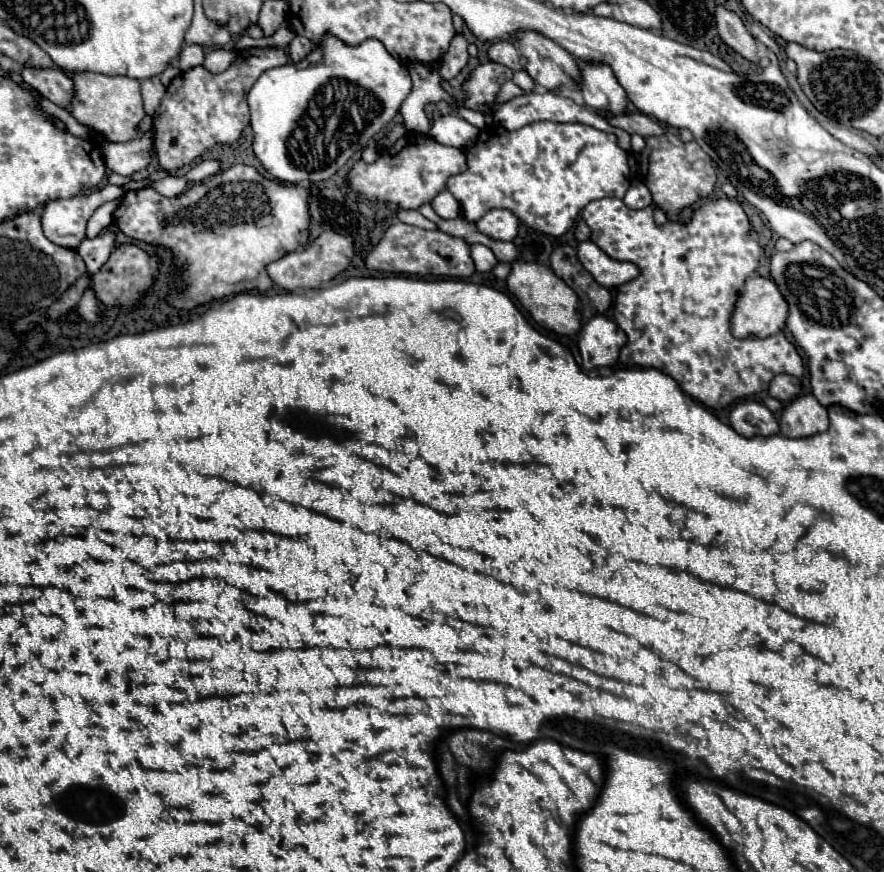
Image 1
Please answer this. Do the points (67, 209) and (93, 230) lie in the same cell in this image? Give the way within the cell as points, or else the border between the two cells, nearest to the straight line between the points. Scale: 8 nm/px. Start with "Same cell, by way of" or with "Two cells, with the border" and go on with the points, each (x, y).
Two cells, with the border (87, 237), (87, 223), (92, 214), (100, 206), (103, 206), (104, 202), (122, 197)

